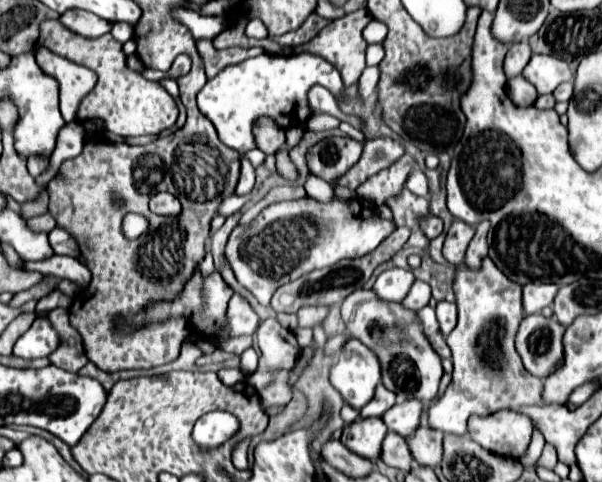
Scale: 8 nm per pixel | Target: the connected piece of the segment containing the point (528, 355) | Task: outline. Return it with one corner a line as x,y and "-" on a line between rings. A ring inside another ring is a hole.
526,315
516,333
516,351
522,357
524,367
546,379
556,363
562,359
562,335
564,325
544,315

